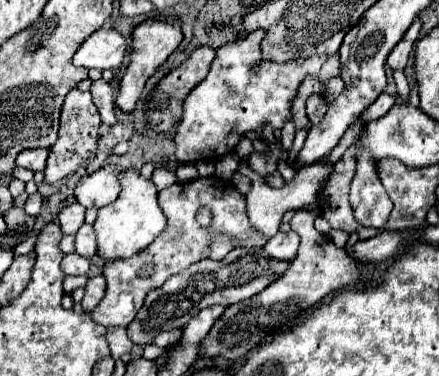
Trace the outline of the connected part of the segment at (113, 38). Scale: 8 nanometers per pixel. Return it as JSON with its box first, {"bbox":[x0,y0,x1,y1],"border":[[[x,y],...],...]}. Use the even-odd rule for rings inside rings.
{"bbox":[73,28,127,70],"border":[[[99,28],[89,38],[83,40],[83,44],[73,56],[73,64],[83,66],[83,68],[117,70],[123,64],[125,52],[127,52],[127,40],[121,32],[113,28],[109,30]]]}

